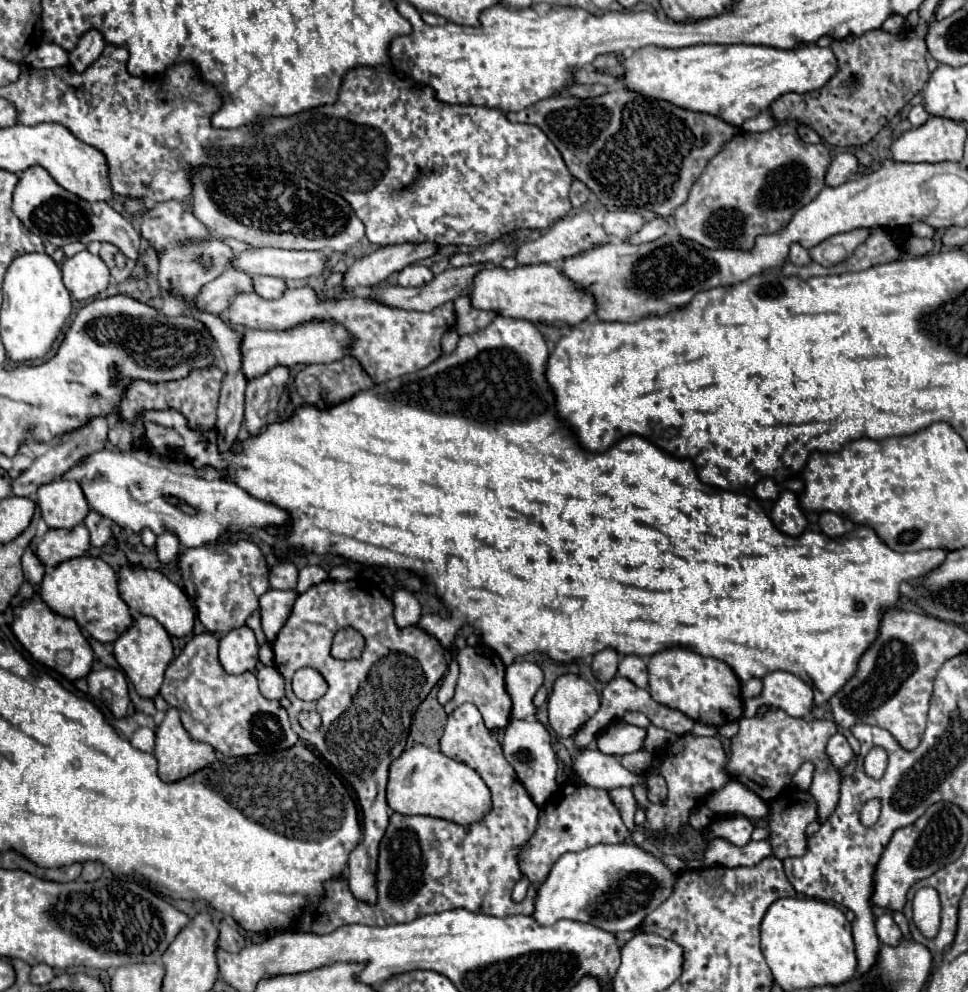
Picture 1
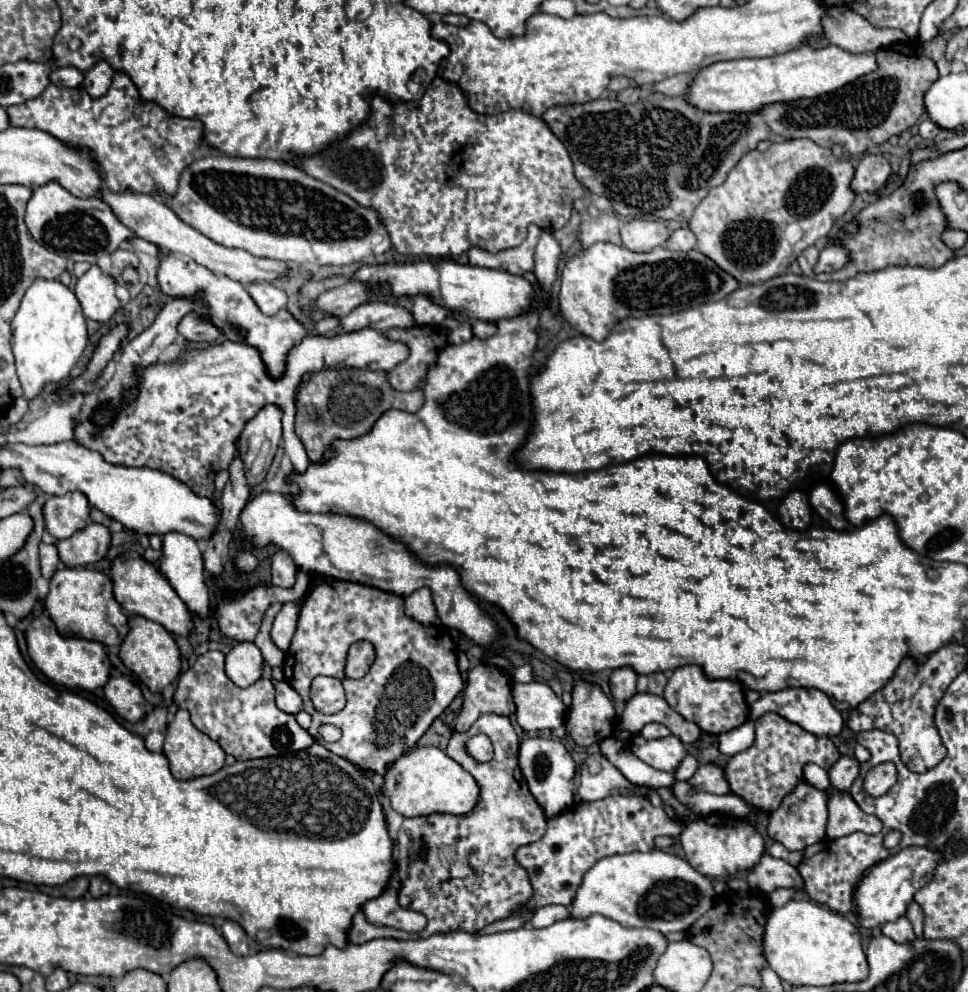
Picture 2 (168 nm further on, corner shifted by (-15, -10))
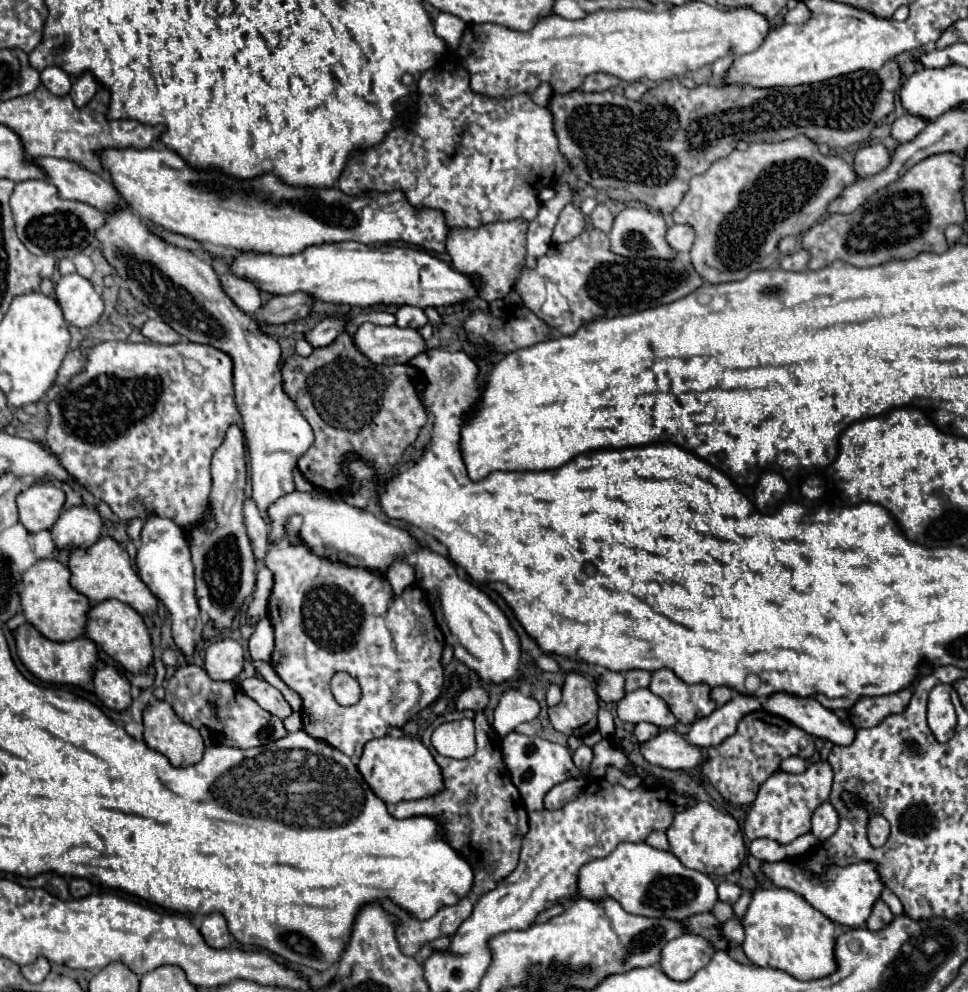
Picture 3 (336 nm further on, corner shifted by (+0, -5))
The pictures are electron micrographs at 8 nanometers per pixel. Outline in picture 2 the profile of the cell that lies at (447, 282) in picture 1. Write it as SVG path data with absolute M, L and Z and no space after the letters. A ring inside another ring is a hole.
M369 301L365 305L359 305L355 311L339 319L339 327L345 333L353 333L365 327L373 327L377 331L389 331L393 327L411 327L413 315L407 313L407 309L391 305L387 301Z

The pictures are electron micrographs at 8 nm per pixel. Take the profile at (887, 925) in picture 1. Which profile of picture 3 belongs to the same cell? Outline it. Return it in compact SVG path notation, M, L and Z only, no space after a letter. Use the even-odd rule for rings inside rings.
M878 900L868 922L866 922L866 926L868 926L868 930L876 932L876 930L882 930L884 926L888 926L892 920L894 920L894 914L890 912L890 908L882 900Z

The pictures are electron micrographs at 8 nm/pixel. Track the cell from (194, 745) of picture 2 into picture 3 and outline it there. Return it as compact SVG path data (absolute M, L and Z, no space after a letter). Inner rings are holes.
M156 700L156 704L152 702L146 710L144 710L144 742L164 754L172 766L194 766L202 760L202 754L204 754L204 742L202 742L202 736L196 728L184 724L180 718L176 718L172 706L168 706L168 702L164 700Z

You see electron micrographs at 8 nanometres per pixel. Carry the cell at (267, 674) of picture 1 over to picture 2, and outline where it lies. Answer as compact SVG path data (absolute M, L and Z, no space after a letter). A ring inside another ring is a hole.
M287 681L275 683L275 701L277 701L277 707L281 711L291 713L291 715L297 715L303 709L301 697L297 695L297 691Z

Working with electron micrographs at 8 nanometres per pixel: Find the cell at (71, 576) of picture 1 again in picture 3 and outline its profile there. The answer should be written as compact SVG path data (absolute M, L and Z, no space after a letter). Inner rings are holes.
M38 560L32 568L24 572L22 582L22 612L26 620L36 626L36 630L40 630L40 634L54 642L68 642L86 634L86 622L92 604L70 584L70 568L66 564L58 560Z

